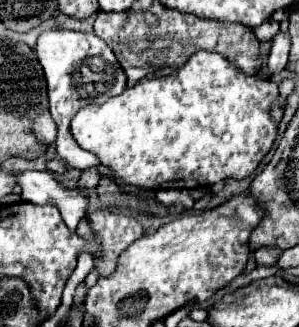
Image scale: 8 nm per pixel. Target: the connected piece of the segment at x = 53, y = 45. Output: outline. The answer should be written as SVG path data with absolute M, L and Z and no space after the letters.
M45 30L41 32L35 46L39 64L43 66L47 88L49 88L49 106L51 116L59 128L59 136L55 140L55 150L61 160L77 170L91 170L101 166L99 158L93 152L87 152L75 144L69 134L71 118L89 104L103 104L105 100L121 94L125 90L125 72L119 66L113 50L95 34L75 32L75 30Z

